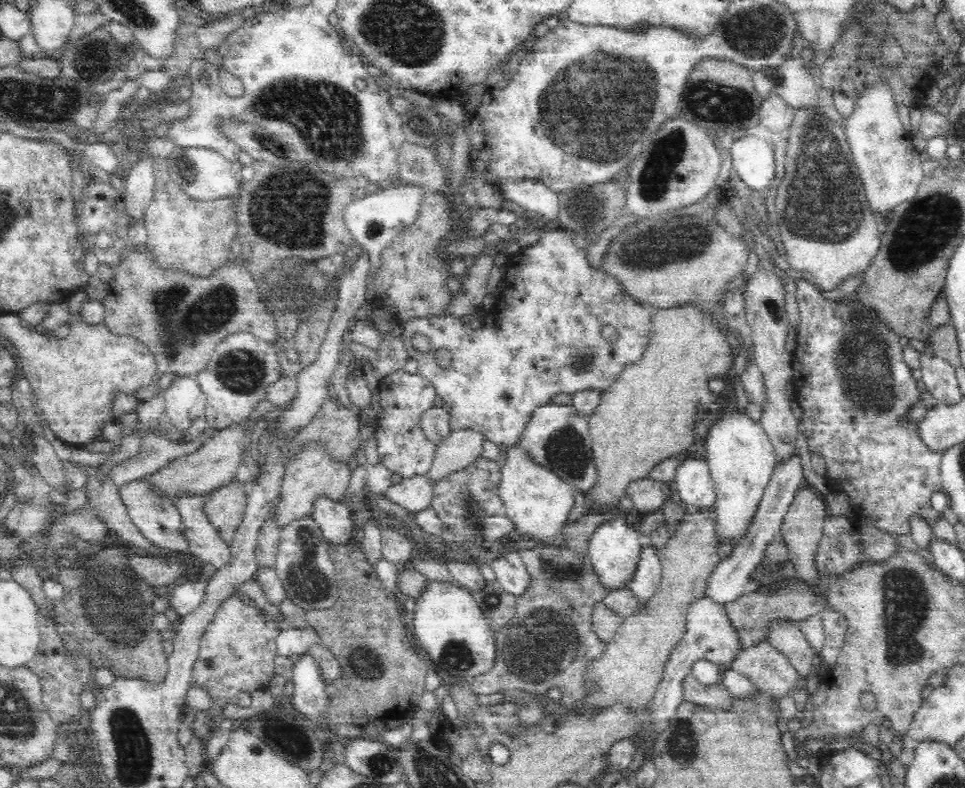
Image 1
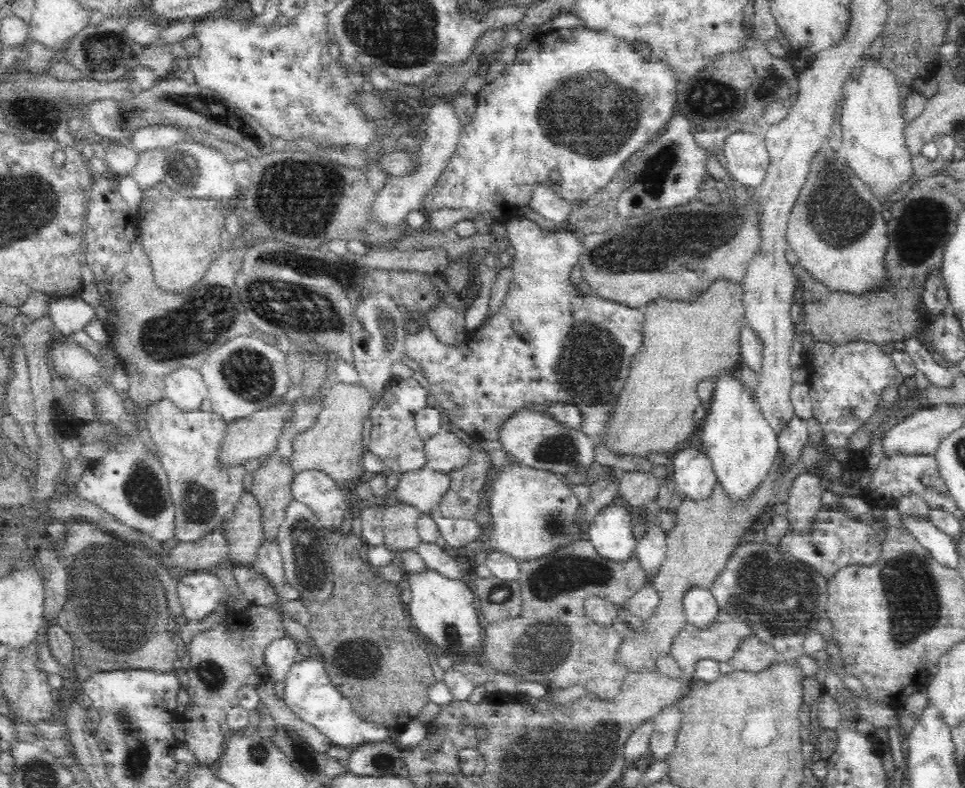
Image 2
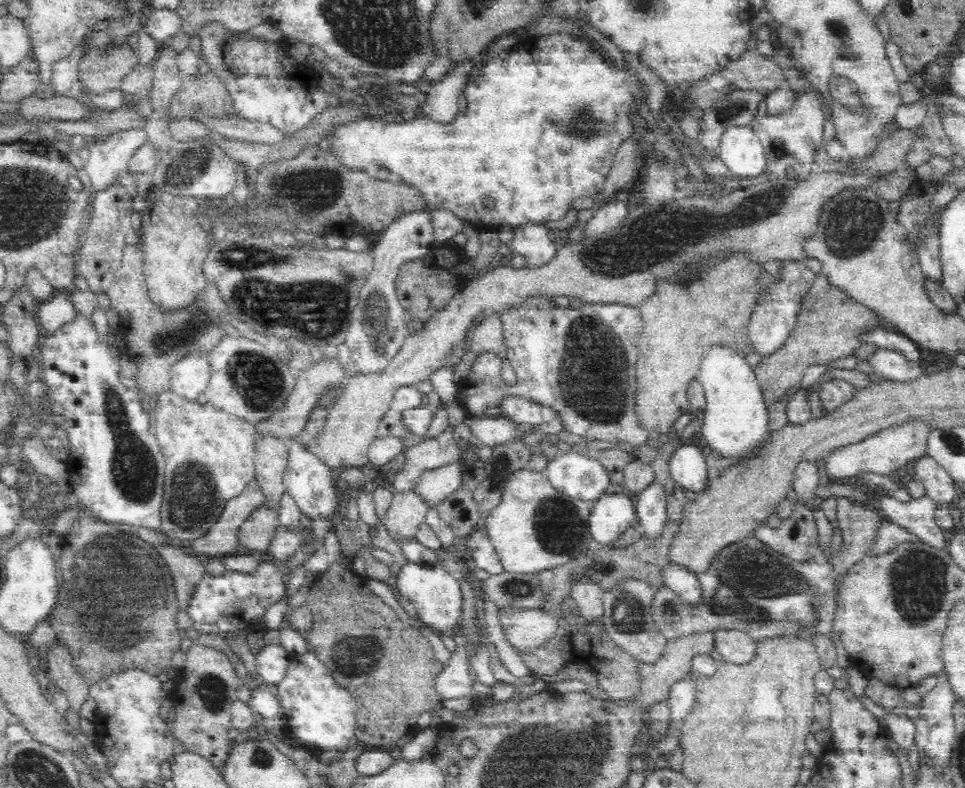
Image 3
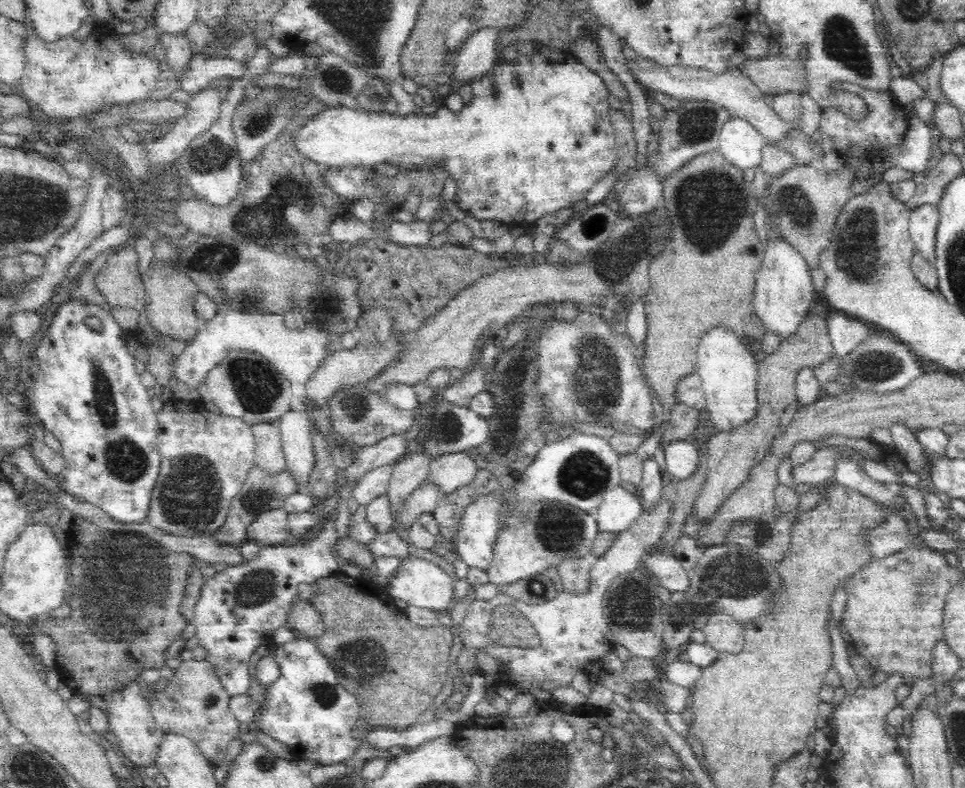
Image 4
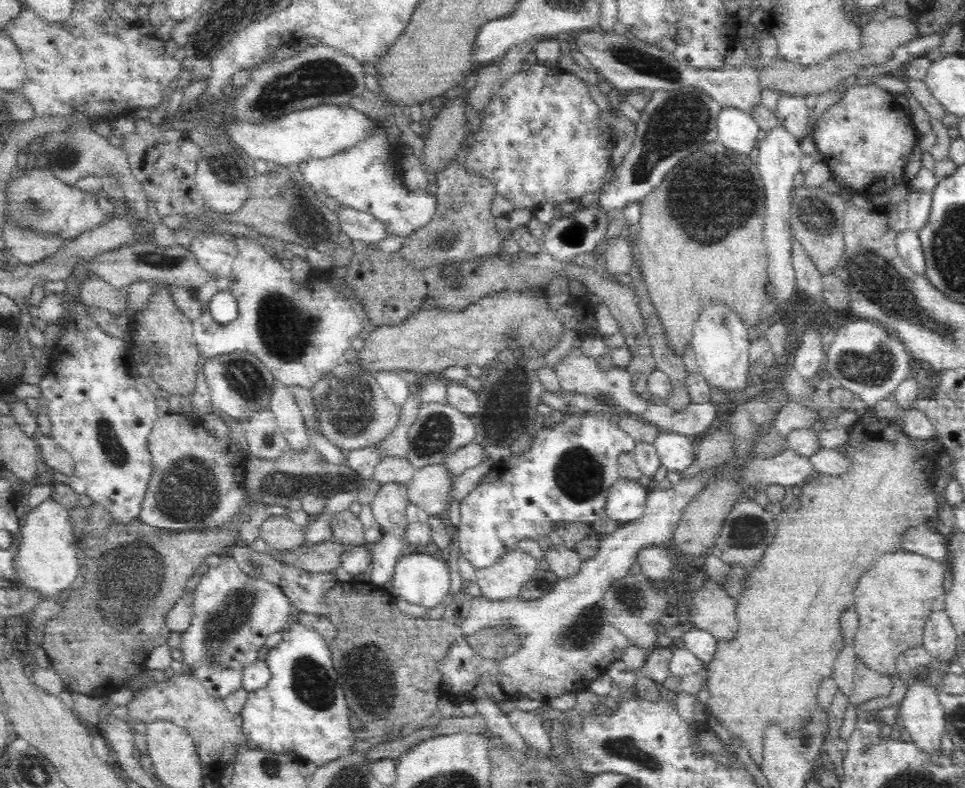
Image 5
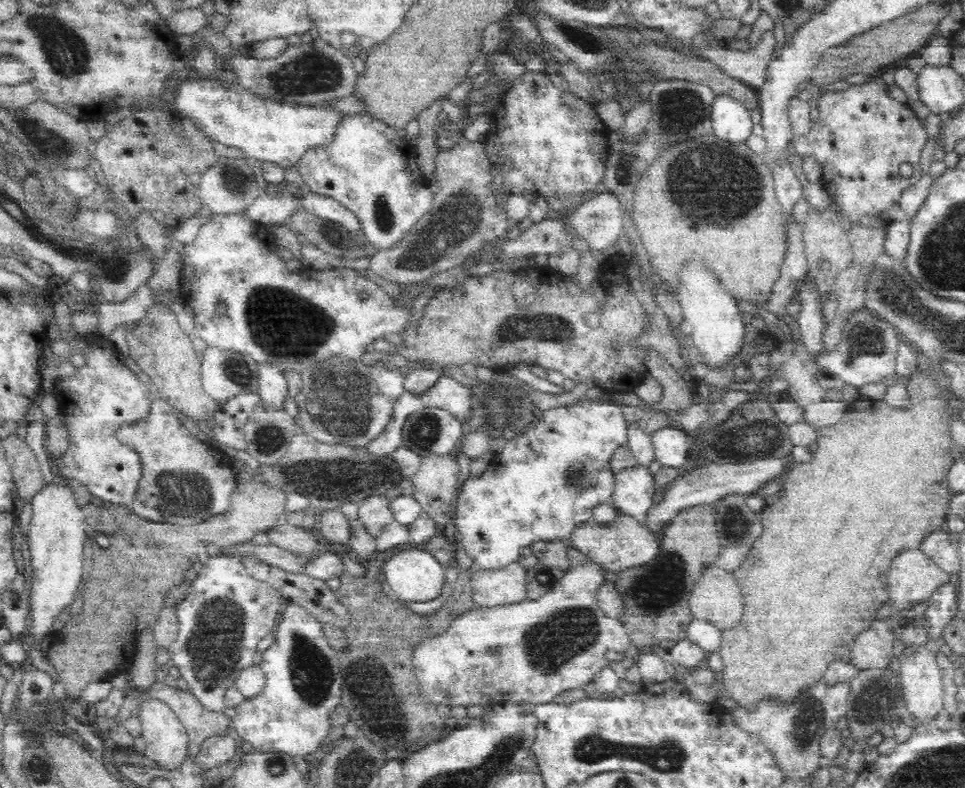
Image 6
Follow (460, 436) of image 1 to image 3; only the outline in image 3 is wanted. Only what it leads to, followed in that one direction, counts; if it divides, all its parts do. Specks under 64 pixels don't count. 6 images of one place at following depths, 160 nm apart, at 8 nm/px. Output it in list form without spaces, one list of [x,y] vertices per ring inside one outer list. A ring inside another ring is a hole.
[[[447,429],[436,438],[425,438],[424,442],[410,446],[404,455],[406,458],[392,480],[396,491],[415,490],[426,469],[456,461],[463,453],[459,441]]]

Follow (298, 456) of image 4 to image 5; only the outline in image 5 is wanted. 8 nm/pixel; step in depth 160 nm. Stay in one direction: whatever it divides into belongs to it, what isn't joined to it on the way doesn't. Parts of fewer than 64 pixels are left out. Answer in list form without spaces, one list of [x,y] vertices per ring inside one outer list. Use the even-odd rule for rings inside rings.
[[[275,378],[271,385],[268,408],[276,416],[278,425],[284,430],[284,437],[288,439],[290,446],[301,450],[309,446],[310,440],[295,397],[288,392],[288,387],[286,383]]]

